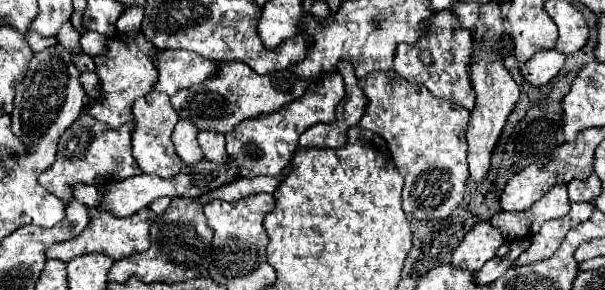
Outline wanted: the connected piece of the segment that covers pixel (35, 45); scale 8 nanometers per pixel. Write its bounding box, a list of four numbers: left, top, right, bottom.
[26,32,56,54]

